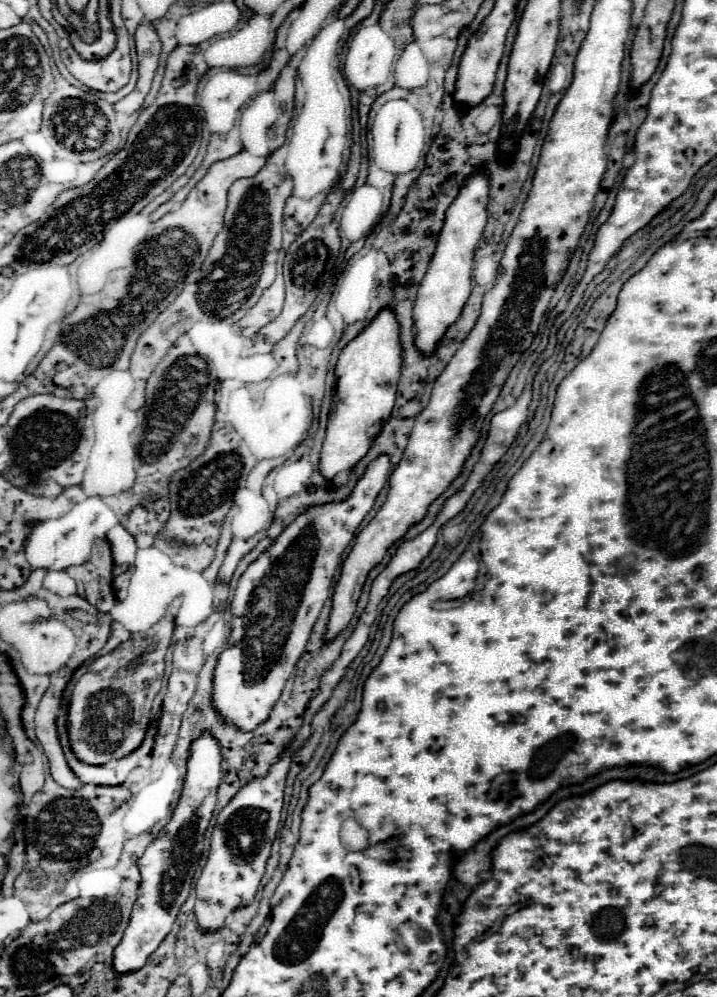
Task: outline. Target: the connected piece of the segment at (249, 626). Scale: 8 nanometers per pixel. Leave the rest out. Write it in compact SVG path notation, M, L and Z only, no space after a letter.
M389 457L375 459L367 473L357 481L353 495L341 503L329 503L323 507L311 507L301 513L277 539L275 543L257 559L253 561L247 571L241 575L239 585L235 589L235 597L231 601L231 637L229 647L219 655L217 669L213 671L213 709L221 713L221 721L229 721L229 725L241 729L243 733L253 731L257 725L269 719L273 705L277 703L285 681L295 669L295 663L305 651L307 639L311 635L313 623L323 609L329 589L333 585L335 569L341 561L343 551L351 543L357 527L371 511L377 493L389 479Z

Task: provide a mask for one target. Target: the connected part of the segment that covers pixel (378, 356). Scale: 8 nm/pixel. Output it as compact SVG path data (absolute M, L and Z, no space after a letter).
M383 309L363 333L359 333L339 355L335 377L337 391L333 397L327 437L321 449L319 471L321 475L333 483L339 471L351 471L361 457L369 451L373 439L381 433L385 421L389 419L397 381L401 375L401 345L399 345L399 323L389 309Z

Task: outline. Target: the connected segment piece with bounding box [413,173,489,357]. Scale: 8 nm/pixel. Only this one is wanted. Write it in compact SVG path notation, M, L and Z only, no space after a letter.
M477 173L467 177L465 185L459 191L459 197L451 203L445 225L437 239L437 249L433 253L431 265L421 281L415 311L413 311L413 325L417 329L415 345L421 357L431 357L443 341L447 329L461 317L461 311L471 295L471 269L473 269L473 251L481 239L483 227L487 223L487 201L489 201L489 181L485 173Z

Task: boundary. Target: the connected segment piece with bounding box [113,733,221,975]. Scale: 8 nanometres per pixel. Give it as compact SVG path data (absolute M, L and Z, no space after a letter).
M203 733L197 741L191 743L191 757L187 761L187 777L183 783L183 793L173 811L171 821L161 829L161 835L147 847L145 855L139 859L139 871L141 871L139 897L133 905L131 921L125 929L125 935L113 951L113 969L119 975L133 973L147 963L149 955L159 947L159 943L171 931L181 905L189 897L197 861L203 851L203 835L217 805L219 781L221 781L221 751L217 741L209 733Z

